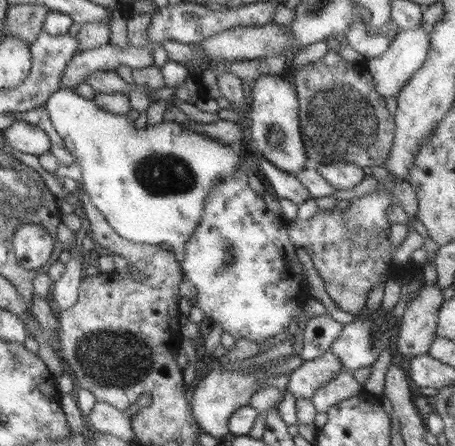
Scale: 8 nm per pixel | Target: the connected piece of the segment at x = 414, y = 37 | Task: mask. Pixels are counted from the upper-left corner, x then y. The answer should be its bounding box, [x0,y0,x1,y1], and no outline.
[367,22,432,99]

